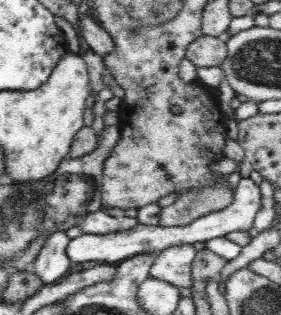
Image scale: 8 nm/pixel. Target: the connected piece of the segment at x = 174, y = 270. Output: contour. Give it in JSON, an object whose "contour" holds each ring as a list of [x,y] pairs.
{"contour":[[[191,244],[171,246],[165,248],[155,256],[155,262],[150,268],[150,277],[164,280],[179,288],[190,288],[191,262],[195,258],[196,250]]]}

